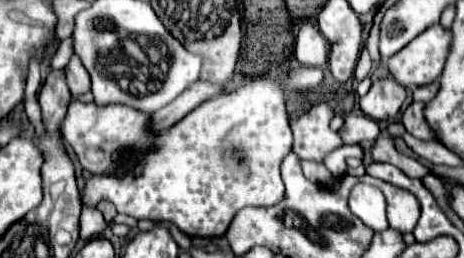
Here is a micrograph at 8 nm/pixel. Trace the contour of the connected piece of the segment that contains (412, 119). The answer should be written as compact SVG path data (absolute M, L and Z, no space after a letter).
M411 103L403 113L403 127L413 137L431 137L431 129L423 117L423 103Z

